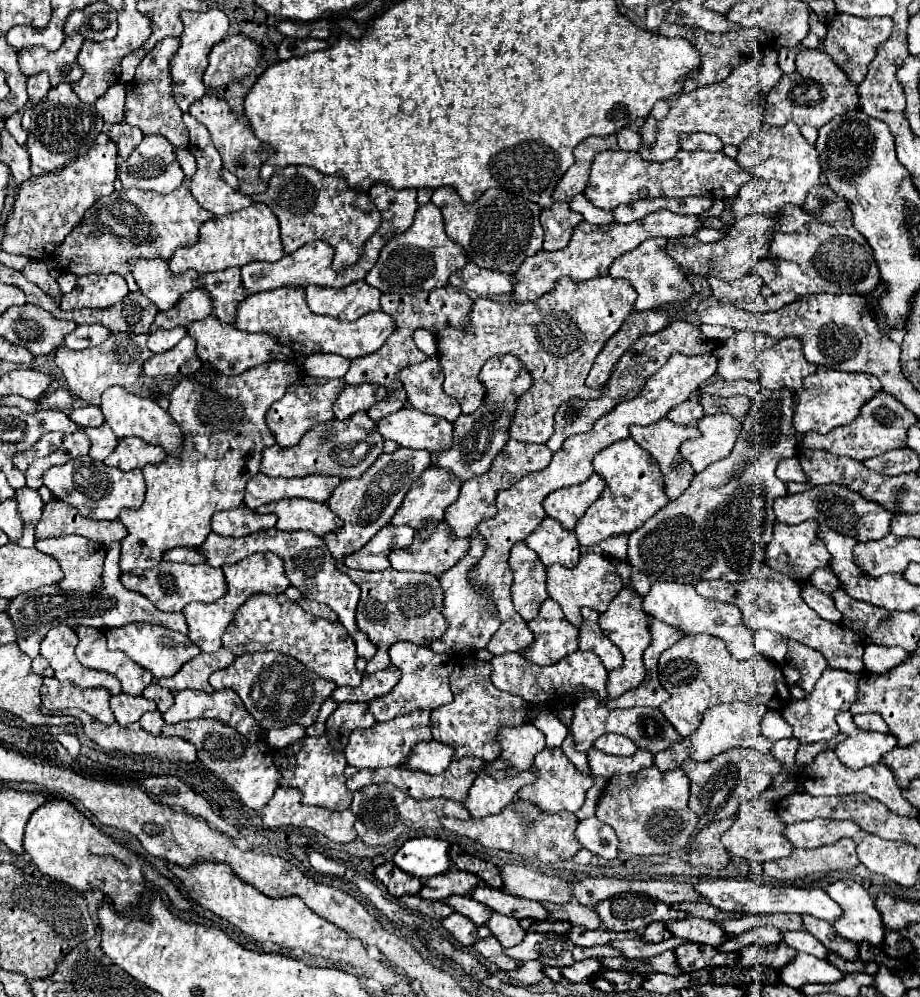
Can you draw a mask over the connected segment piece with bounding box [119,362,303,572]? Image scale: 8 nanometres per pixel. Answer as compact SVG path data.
M269 362L255 366L239 376L223 376L211 384L199 384L193 380L183 380L179 386L167 394L171 406L169 414L179 424L185 444L179 456L167 456L161 464L148 464L143 469L147 492L139 510L123 510L119 520L127 528L127 536L121 540L121 570L147 570L155 568L167 550L177 546L201 546L211 532L211 516L219 510L239 508L245 496L245 484L259 472L261 452L275 444L275 436L265 424L265 412L269 406L285 394L285 388L301 378L301 366L295 362Z

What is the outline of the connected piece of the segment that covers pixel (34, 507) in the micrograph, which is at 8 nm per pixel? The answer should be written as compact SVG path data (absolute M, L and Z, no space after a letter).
M27 486L17 488L15 490L15 500L17 500L17 512L23 520L23 526L27 526L27 524L35 526L39 522L41 508L43 508L43 500L37 494L37 490L31 490Z

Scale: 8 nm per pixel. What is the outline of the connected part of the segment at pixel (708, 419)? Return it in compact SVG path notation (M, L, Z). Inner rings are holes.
M703 416L697 422L697 428L701 430L699 438L685 440L681 444L681 456L693 466L695 472L701 472L711 462L717 462L725 458L741 432L741 424L729 416Z

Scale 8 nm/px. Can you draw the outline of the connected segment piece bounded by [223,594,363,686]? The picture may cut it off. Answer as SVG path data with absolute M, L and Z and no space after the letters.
M285 594L279 596L251 596L243 608L235 614L235 620L223 632L223 648L239 654L275 650L297 658L317 676L323 676L337 686L359 686L361 674L355 668L357 652L349 632L339 622L329 622L305 612L297 602Z

